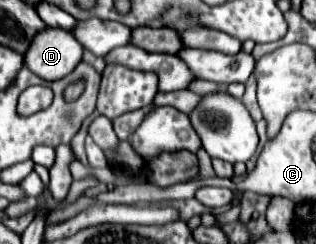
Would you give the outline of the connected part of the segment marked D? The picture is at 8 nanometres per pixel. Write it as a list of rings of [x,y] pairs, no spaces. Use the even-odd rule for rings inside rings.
[[[49,28],[31,40],[31,48],[23,54],[25,66],[43,80],[59,80],[69,74],[83,58],[83,46],[71,32]]]

